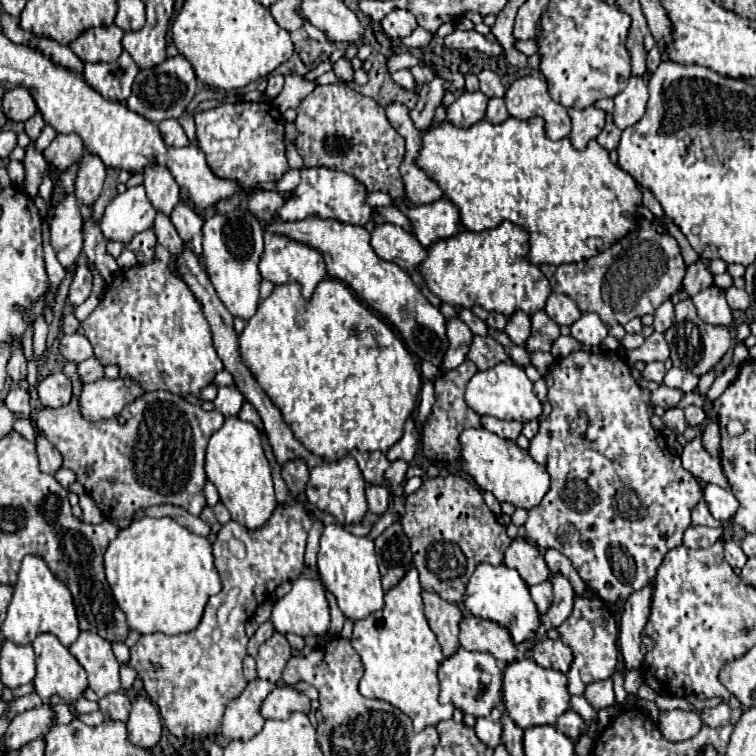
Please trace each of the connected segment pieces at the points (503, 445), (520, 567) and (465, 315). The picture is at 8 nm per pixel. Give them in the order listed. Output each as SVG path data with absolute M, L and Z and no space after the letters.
M469 428L459 440L463 446L463 468L473 476L481 490L489 490L501 504L509 502L515 508L531 510L539 506L543 496L549 492L549 474L545 472L545 466L539 466L529 452L519 448L515 442L503 440L485 428Z
M515 538L511 542L505 552L505 566L515 568L529 586L547 582L551 578L551 570L543 558L543 552L525 538Z
M461 308L461 310L459 310L459 316L461 316L461 320L471 328L473 334L477 334L477 336L485 336L485 334L487 334L487 324L485 324L485 320L477 318L471 310Z

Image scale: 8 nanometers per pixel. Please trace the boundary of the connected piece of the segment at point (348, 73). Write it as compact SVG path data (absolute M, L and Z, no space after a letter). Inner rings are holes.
M341 56L337 62L339 62L339 64L333 66L333 72L339 76L339 80L351 84L351 82L353 82L353 66L347 64L347 62L351 62L351 60L347 60L345 56Z

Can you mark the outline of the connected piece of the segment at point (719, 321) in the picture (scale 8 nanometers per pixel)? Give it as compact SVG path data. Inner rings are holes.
M709 286L709 288L701 290L699 294L695 294L691 300L693 300L695 308L697 308L697 314L707 324L729 326L733 322L731 308L729 308L729 304L725 300L725 292L721 288Z

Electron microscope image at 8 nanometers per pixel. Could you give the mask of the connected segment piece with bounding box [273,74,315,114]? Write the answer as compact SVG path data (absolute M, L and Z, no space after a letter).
M289 74L285 76L285 86L281 90L281 94L273 100L275 106L279 108L279 112L283 114L285 110L289 108L297 108L299 102L311 94L315 90L315 82L303 78L303 76L295 76L295 74Z

